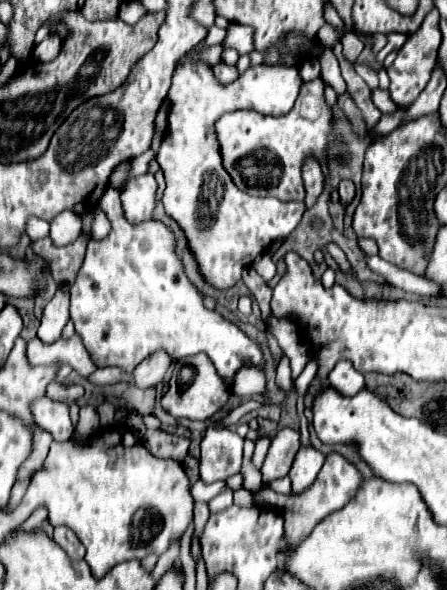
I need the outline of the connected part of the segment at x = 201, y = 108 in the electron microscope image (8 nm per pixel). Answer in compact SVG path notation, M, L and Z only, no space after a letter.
M188 60L174 72L168 94L172 100L168 134L156 156L166 176L162 204L186 232L200 272L216 288L234 286L244 266L250 266L276 238L286 238L298 226L306 206L280 202L278 198L256 198L238 190L230 174L222 168L214 124L222 114L244 108L272 116L286 114L294 106L300 86L302 78L296 68L250 66L240 78L224 86L215 82L212 66L198 60Z

